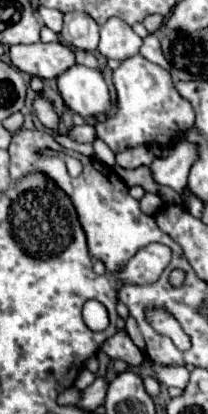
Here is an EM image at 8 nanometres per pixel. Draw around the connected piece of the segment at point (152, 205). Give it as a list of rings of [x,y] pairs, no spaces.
[[[146,193],[142,199],[140,199],[140,209],[146,213],[146,215],[156,215],[158,209],[162,207],[162,199],[154,193]]]

